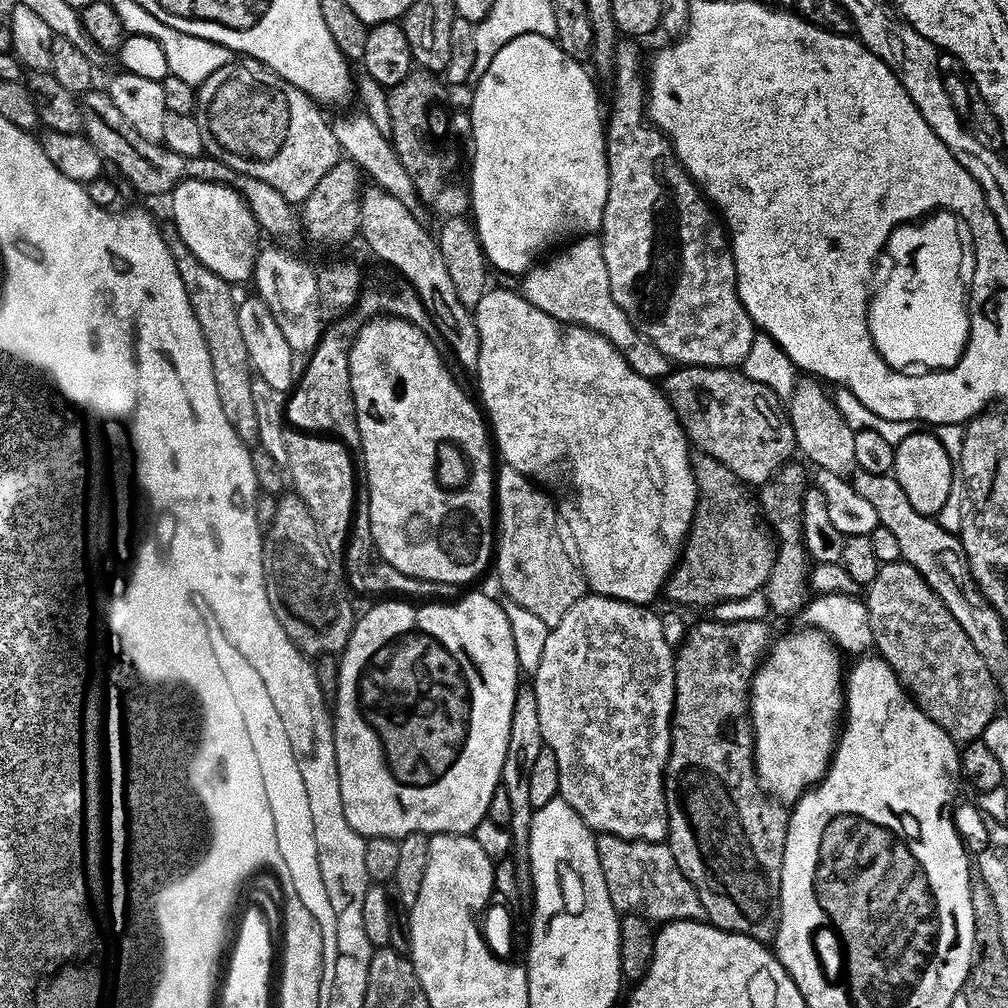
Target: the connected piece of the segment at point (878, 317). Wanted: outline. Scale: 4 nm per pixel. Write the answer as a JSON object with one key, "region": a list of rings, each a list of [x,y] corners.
{"region":[[[937,209],[918,221],[900,224],[888,236],[886,256],[892,264],[884,284],[871,295],[868,332],[872,344],[896,372],[915,368],[953,368],[968,344],[972,312],[964,310],[958,282],[958,240],[953,213]]]}

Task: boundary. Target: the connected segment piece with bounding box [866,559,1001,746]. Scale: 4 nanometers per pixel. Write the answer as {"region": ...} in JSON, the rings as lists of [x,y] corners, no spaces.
{"region":[[[902,559],[881,564],[878,574],[874,574],[874,582],[867,584],[866,592],[875,651],[894,670],[904,691],[957,745],[963,746],[972,740],[981,739],[986,726],[990,726],[990,722],[998,714],[996,703],[999,702],[1001,693],[996,679],[992,677],[990,670],[986,670],[986,662],[982,662],[982,654],[974,650],[974,642],[966,638],[966,630],[958,626],[954,614],[946,610],[942,598],[938,598],[938,594],[914,566]]]}

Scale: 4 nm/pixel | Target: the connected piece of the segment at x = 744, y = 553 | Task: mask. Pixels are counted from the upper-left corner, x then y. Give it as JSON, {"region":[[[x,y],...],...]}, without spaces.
{"region":[[[696,454],[692,457],[692,473],[696,475],[696,513],[692,519],[692,530],[684,542],[682,558],[677,560],[662,592],[676,604],[707,609],[724,600],[742,599],[752,592],[761,591],[774,566],[777,545],[773,533],[762,519],[761,506],[753,489],[739,480],[730,466],[722,466],[722,462],[713,456]]]}

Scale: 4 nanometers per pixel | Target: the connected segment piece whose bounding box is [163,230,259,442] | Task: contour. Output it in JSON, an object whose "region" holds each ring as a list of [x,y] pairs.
{"region":[[[175,231],[163,233],[170,254],[178,266],[178,274],[182,278],[182,286],[188,295],[190,306],[194,310],[194,318],[198,318],[198,326],[204,335],[206,350],[210,354],[210,370],[214,370],[214,386],[218,386],[218,402],[222,402],[222,414],[234,426],[240,439],[252,442],[257,439],[258,421],[254,414],[253,396],[250,394],[250,380],[253,374],[252,363],[246,354],[246,341],[242,339],[242,329],[238,326],[237,297],[232,297],[233,285],[227,280],[218,278],[214,270],[206,270]]]}

